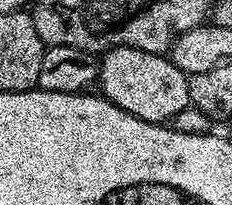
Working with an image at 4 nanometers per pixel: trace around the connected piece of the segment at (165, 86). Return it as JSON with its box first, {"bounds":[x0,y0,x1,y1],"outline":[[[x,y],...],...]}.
{"bounds":[98,47,190,124],"outline":[[[111,47],[103,52],[98,63],[98,87],[103,98],[147,123],[167,124],[190,107],[188,75],[164,53],[155,55],[133,47]]]}

